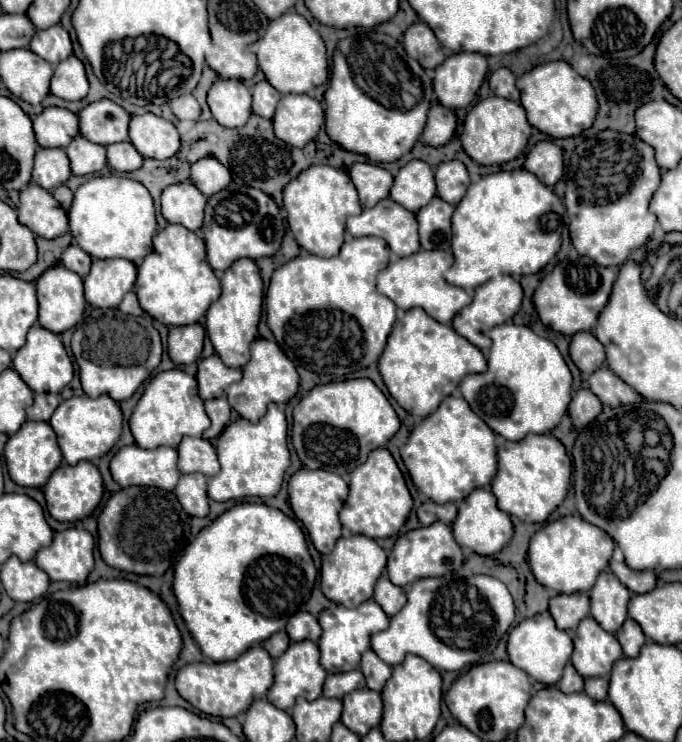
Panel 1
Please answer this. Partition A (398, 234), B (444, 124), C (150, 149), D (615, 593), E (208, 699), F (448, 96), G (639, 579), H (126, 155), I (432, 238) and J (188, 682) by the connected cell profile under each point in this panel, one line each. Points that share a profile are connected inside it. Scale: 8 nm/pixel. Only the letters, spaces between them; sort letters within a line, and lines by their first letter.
A
B
C
D
E J
F
G
H
I

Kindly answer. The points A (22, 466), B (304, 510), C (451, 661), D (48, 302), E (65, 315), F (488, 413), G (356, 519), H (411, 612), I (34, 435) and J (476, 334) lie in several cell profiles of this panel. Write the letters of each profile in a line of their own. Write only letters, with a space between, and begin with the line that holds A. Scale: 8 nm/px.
A I
B
C H
D E
F
G
J

